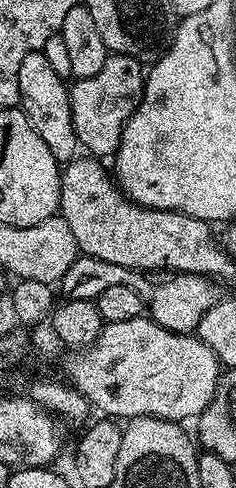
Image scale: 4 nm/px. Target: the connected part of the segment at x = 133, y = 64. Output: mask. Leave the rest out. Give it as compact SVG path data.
M108 55L105 66L93 78L75 80L70 85L71 109L73 110L73 130L88 153L107 152L113 154L119 149L121 134L125 130L128 118L139 108L143 100L145 68L134 56Z

